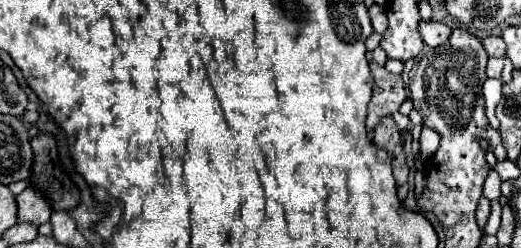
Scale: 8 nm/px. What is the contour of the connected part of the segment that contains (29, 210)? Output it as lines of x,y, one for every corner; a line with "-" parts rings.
27,187
17,199
17,223
33,223
33,225
43,225
51,217
51,205
43,197
43,193
35,191
33,187

